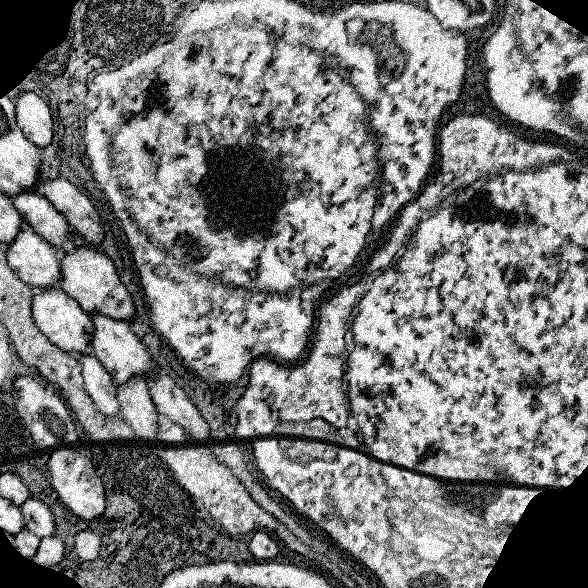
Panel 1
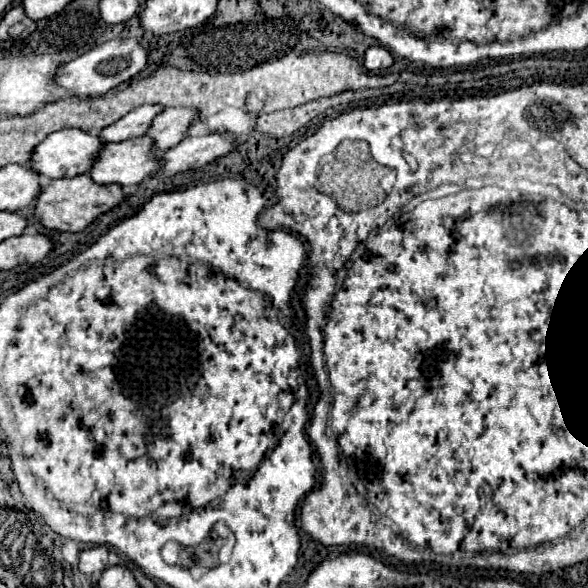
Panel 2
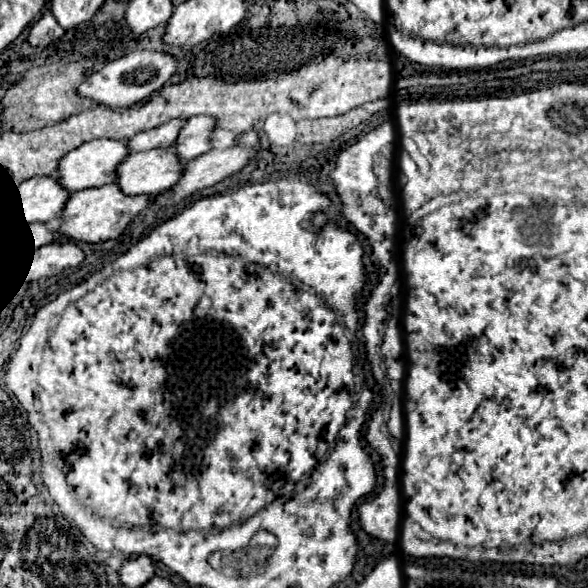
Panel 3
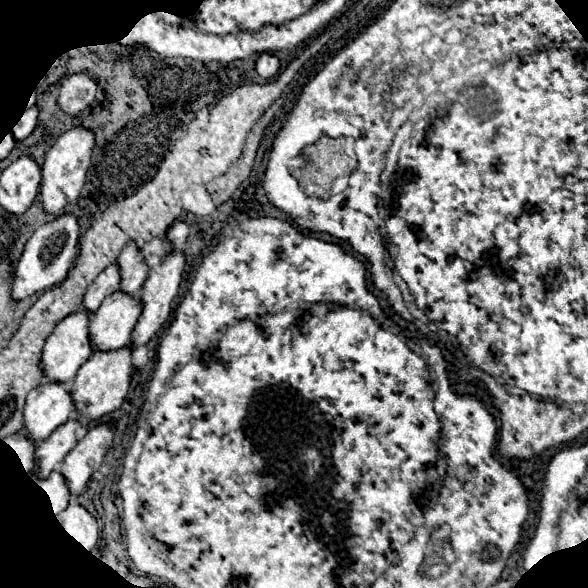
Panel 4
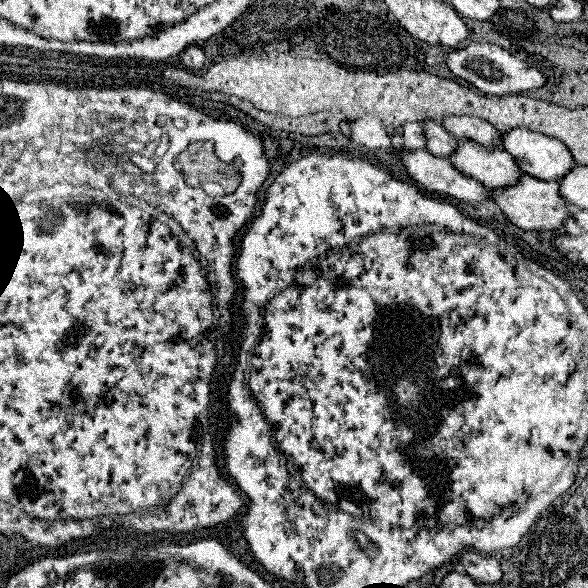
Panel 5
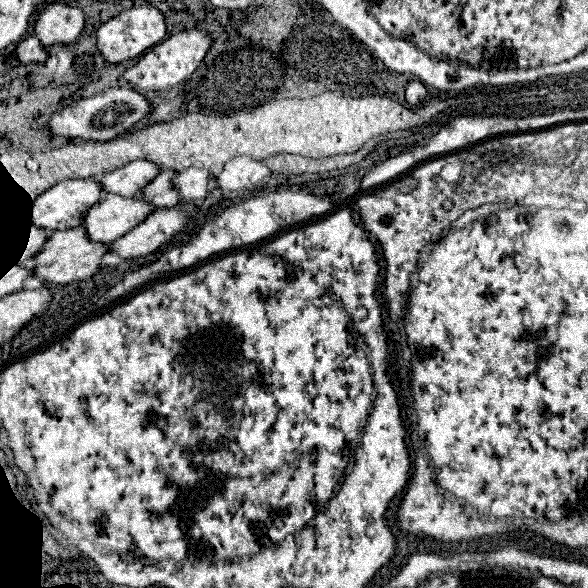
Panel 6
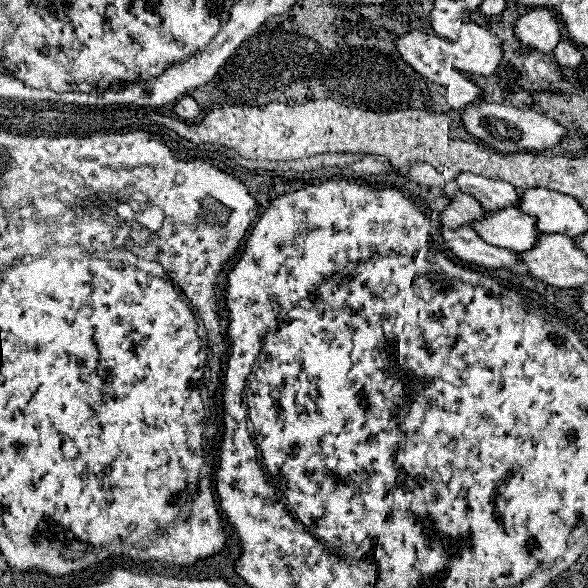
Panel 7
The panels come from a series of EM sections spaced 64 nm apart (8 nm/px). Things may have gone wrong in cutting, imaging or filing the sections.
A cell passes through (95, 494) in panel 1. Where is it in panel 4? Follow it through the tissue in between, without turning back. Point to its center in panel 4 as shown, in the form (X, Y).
(69, 160)

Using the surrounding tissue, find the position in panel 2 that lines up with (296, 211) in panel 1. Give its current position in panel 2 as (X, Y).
(215, 367)

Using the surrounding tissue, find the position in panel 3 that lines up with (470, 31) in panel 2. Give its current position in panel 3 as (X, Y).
(485, 31)

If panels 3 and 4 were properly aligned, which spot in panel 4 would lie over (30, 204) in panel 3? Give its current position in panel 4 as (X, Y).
(50, 406)

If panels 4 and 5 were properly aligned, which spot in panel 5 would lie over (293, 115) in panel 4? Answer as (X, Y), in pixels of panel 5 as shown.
(204, 109)

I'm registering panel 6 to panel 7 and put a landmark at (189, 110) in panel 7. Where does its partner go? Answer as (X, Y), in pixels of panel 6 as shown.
(414, 100)

